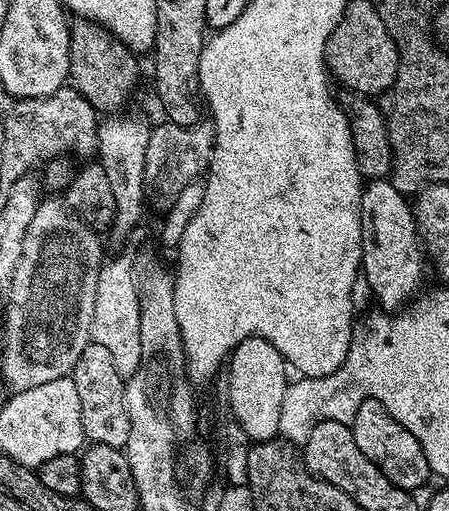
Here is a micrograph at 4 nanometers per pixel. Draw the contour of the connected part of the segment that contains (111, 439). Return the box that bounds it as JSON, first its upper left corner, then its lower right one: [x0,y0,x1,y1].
[70,343,129,449]

